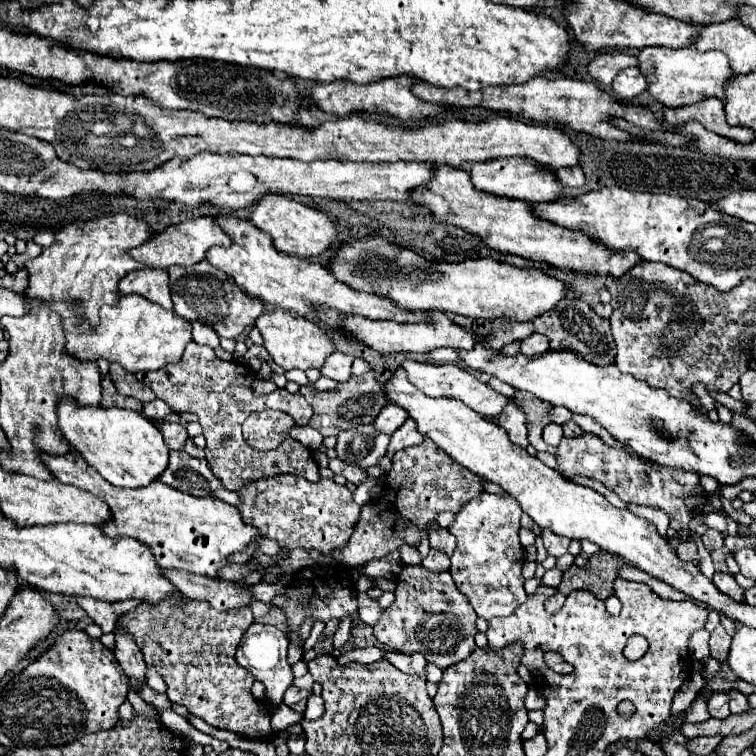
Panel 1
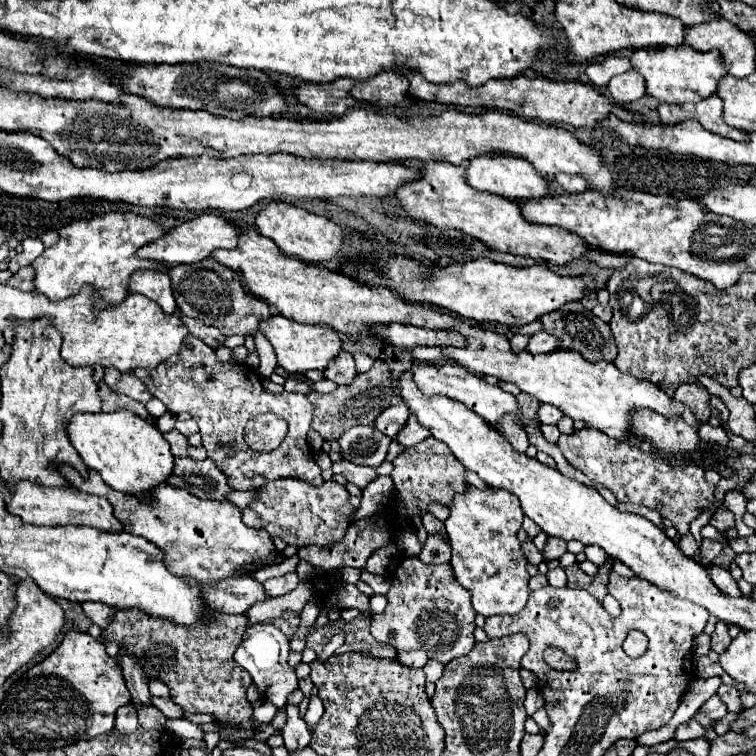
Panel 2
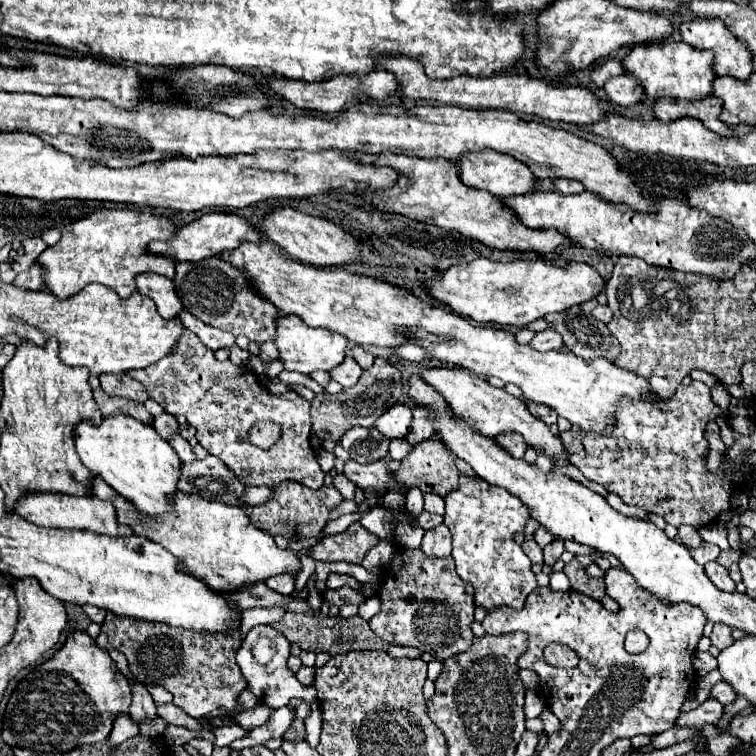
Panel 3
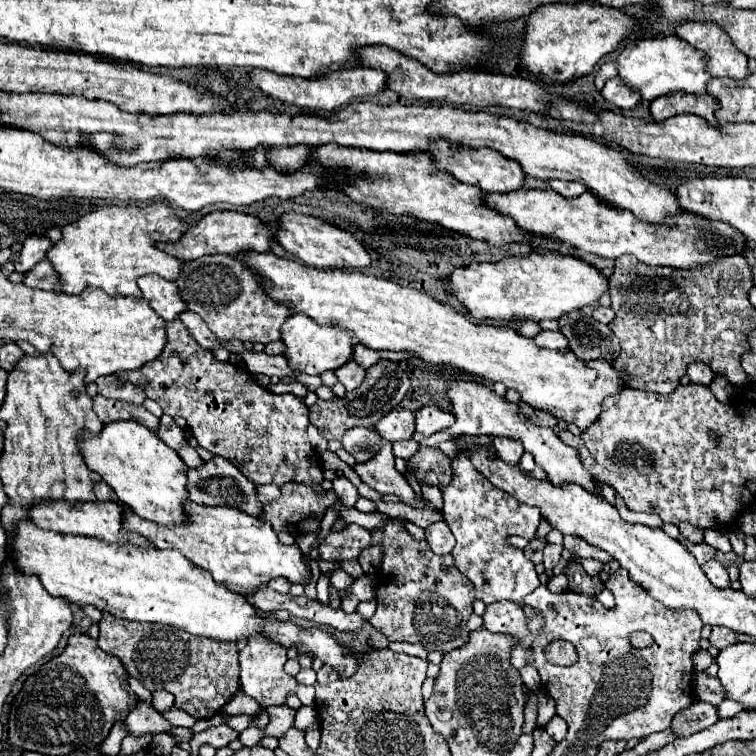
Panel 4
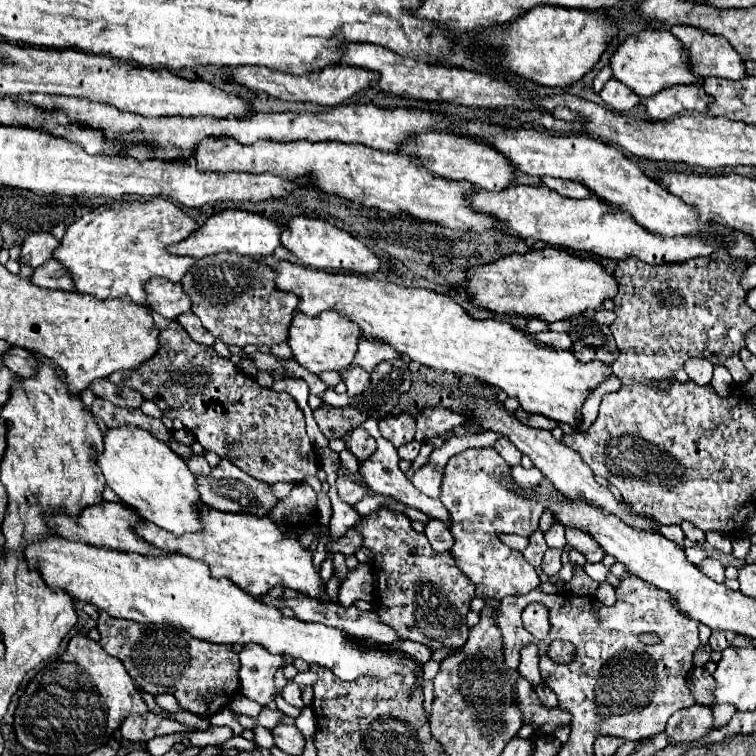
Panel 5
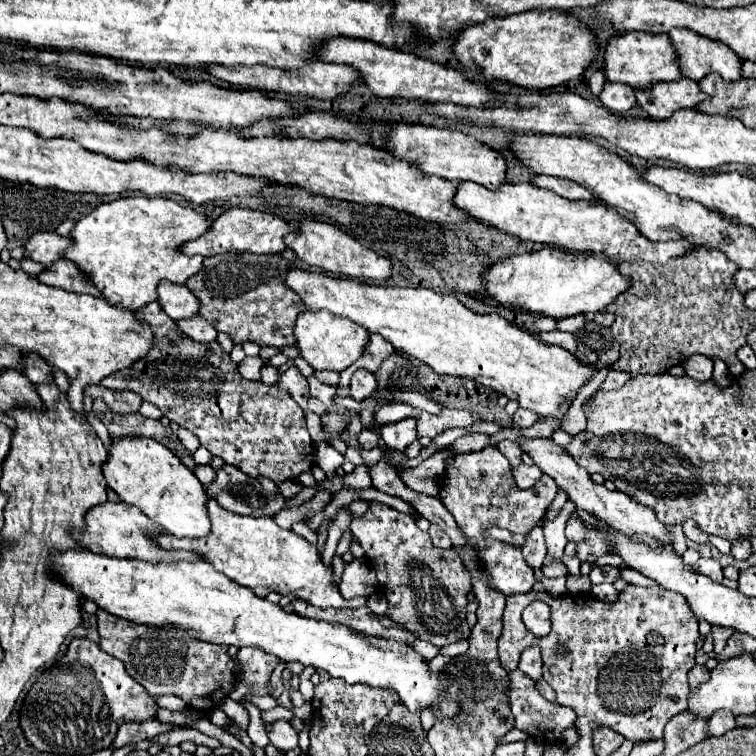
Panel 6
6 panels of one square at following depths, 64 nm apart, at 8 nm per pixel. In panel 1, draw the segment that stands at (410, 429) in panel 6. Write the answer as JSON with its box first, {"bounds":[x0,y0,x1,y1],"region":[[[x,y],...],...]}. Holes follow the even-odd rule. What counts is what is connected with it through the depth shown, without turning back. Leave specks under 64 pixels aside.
{"bounds":[374,404,408,436],"region":[[[388,404],[382,408],[382,412],[376,416],[374,426],[384,432],[386,436],[392,436],[408,418],[408,412],[404,412],[404,408],[396,406],[396,404]]]}

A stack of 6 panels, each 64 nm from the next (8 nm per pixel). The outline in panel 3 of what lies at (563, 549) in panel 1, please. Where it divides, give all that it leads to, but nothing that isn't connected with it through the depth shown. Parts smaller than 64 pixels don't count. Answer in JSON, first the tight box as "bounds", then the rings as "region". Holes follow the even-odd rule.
{"bounds":[544,540,564,566],"region":[[[552,540],[546,548],[544,548],[544,564],[552,566],[556,560],[560,560],[560,554],[564,552],[564,542],[562,540]]]}

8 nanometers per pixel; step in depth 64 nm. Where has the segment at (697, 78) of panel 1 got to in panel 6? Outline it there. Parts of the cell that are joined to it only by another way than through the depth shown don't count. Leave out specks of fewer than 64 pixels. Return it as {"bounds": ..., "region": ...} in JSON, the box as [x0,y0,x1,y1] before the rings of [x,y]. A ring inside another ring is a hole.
{"bounds":[602,32,680,88],"region":[[[626,32],[620,36],[612,36],[606,44],[604,66],[602,72],[610,82],[624,82],[632,88],[650,86],[652,82],[672,82],[680,80],[680,68],[676,68],[676,54],[672,54],[672,46],[668,34],[650,34],[650,32]]]}

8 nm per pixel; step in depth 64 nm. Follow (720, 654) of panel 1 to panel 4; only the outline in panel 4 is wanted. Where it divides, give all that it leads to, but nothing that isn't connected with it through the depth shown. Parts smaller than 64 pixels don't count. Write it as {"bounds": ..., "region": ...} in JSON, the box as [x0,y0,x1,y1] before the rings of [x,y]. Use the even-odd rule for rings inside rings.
{"bounds":[710,628,736,650],"region":[[[712,628],[712,634],[710,634],[710,644],[718,650],[726,648],[726,646],[732,646],[736,642],[736,634],[728,628]]]}

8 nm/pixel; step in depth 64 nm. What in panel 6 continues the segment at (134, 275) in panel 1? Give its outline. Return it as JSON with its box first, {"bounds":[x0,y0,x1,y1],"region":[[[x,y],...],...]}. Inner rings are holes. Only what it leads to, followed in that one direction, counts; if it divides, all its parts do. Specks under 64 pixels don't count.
{"bounds":[158,280,200,320],"region":[[[162,280],[158,286],[158,302],[160,308],[172,318],[172,320],[182,320],[182,318],[194,318],[200,312],[200,300],[180,284],[172,284]]]}

